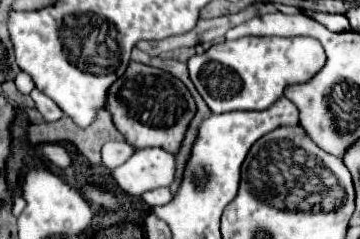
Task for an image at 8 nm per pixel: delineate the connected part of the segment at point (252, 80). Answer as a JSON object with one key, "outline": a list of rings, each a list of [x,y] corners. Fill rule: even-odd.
{"outline":[[[241,37],[215,43],[209,51],[193,55],[187,61],[189,77],[211,113],[267,109],[283,95],[287,85],[305,83],[323,65],[325,51],[311,37]]]}

